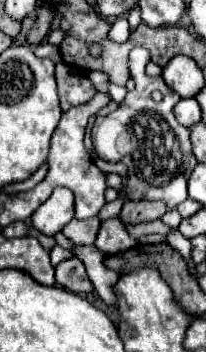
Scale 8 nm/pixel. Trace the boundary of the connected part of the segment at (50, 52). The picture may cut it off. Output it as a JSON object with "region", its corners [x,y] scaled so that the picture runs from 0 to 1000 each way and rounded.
{"region":[[[204,119],[184,131],[165,131],[165,153],[175,159],[214,159],[214,165],[243,165],[262,182],[282,182],[301,165],[291,165],[291,148],[282,148],[282,131],[262,125],[233,125],[233,119]]]}

